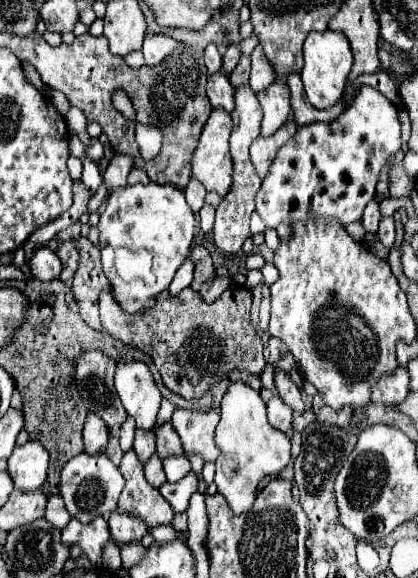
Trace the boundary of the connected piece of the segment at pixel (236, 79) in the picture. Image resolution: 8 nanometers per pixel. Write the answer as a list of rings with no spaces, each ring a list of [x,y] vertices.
[[[243,57],[237,67],[233,69],[233,73],[229,75],[229,81],[233,83],[233,89],[241,89],[241,85],[247,83],[247,75],[249,75],[249,57]]]

